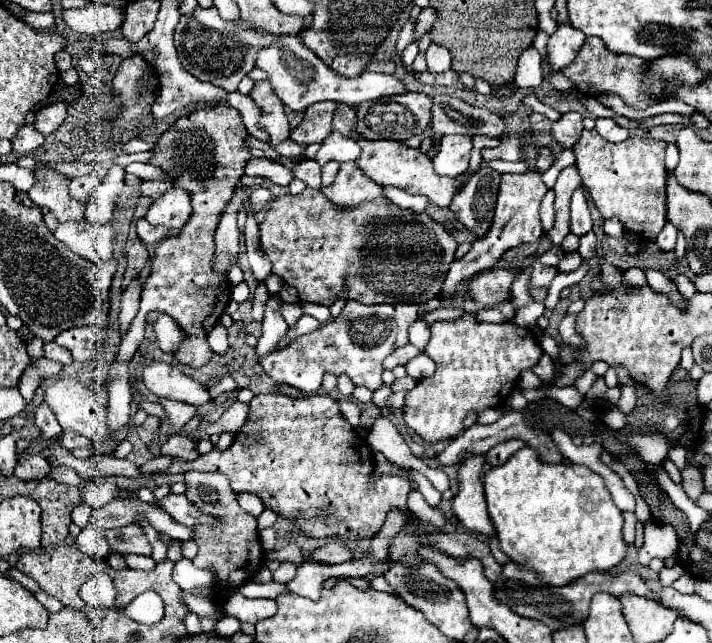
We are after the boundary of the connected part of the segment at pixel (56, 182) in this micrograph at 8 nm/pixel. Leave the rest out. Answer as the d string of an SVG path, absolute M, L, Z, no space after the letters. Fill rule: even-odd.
M41 164L35 170L35 180L37 180L35 186L27 194L37 206L47 206L57 216L57 220L81 220L85 216L85 206L81 202L77 202L75 198L71 198L71 194L69 194L69 184L71 184L69 176L59 174L49 164Z

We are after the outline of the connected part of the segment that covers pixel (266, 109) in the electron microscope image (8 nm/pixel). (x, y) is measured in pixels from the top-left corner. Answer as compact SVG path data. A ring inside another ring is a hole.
M255 84L251 90L251 100L259 106L261 116L259 116L259 128L269 132L269 144L277 146L289 138L289 120L285 114L285 108L281 100L271 90L271 84Z

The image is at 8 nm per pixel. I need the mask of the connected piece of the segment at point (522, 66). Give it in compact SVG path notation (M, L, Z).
M531 46L519 56L519 66L515 74L515 84L521 88L535 88L543 82L541 74L541 54Z

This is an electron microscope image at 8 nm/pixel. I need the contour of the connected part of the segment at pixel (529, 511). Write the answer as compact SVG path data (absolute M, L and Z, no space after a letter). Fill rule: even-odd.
M525 446L519 452L515 452L505 464L489 468L485 472L485 476L483 476L483 486L485 486L485 498L487 498L489 516L491 516L491 522L493 522L495 530L497 530L497 538L501 542L503 552L507 552L507 556L513 562L537 570L547 584L569 584L569 580L577 580L577 578L585 576L587 572L593 572L593 570L609 570L615 564L619 564L623 560L625 552L627 552L627 544L623 542L623 534L621 534L621 528L623 528L623 512L613 504L611 494L607 492L603 478L599 474L595 474L593 470L585 468L585 466L579 466L579 464L547 464L547 462L541 462L539 460L539 456L537 456L537 452L533 448Z

